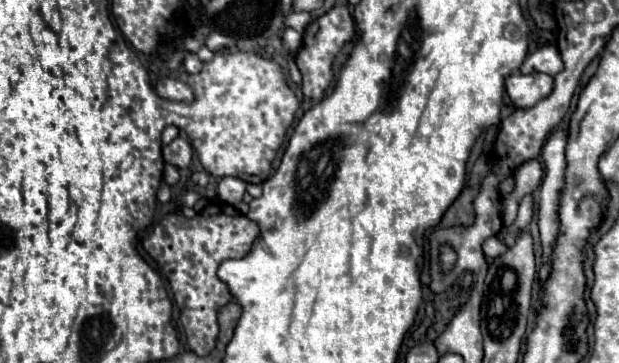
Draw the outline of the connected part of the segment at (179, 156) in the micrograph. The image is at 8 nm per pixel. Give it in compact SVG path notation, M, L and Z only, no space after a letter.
M176 137L170 145L164 147L164 159L166 159L166 163L170 163L170 165L174 165L178 169L188 167L190 161L192 161L190 143L184 137Z

